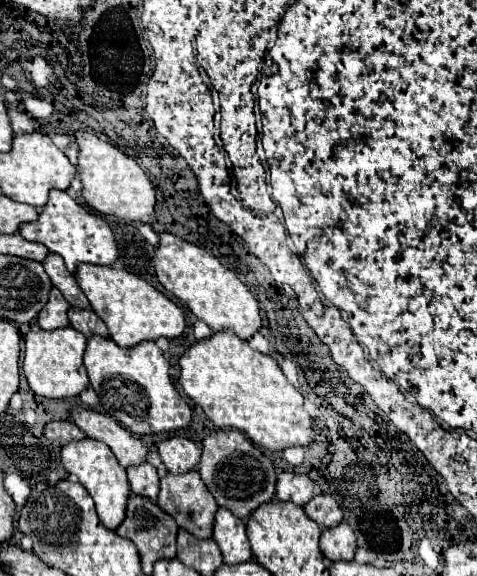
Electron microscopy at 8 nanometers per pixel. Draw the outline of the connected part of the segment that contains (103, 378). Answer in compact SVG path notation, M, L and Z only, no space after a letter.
M93 335L85 351L85 369L91 387L99 397L101 411L111 415L131 433L149 435L189 425L191 409L175 391L169 379L169 361L153 341L145 341L135 347L119 347L113 339Z

